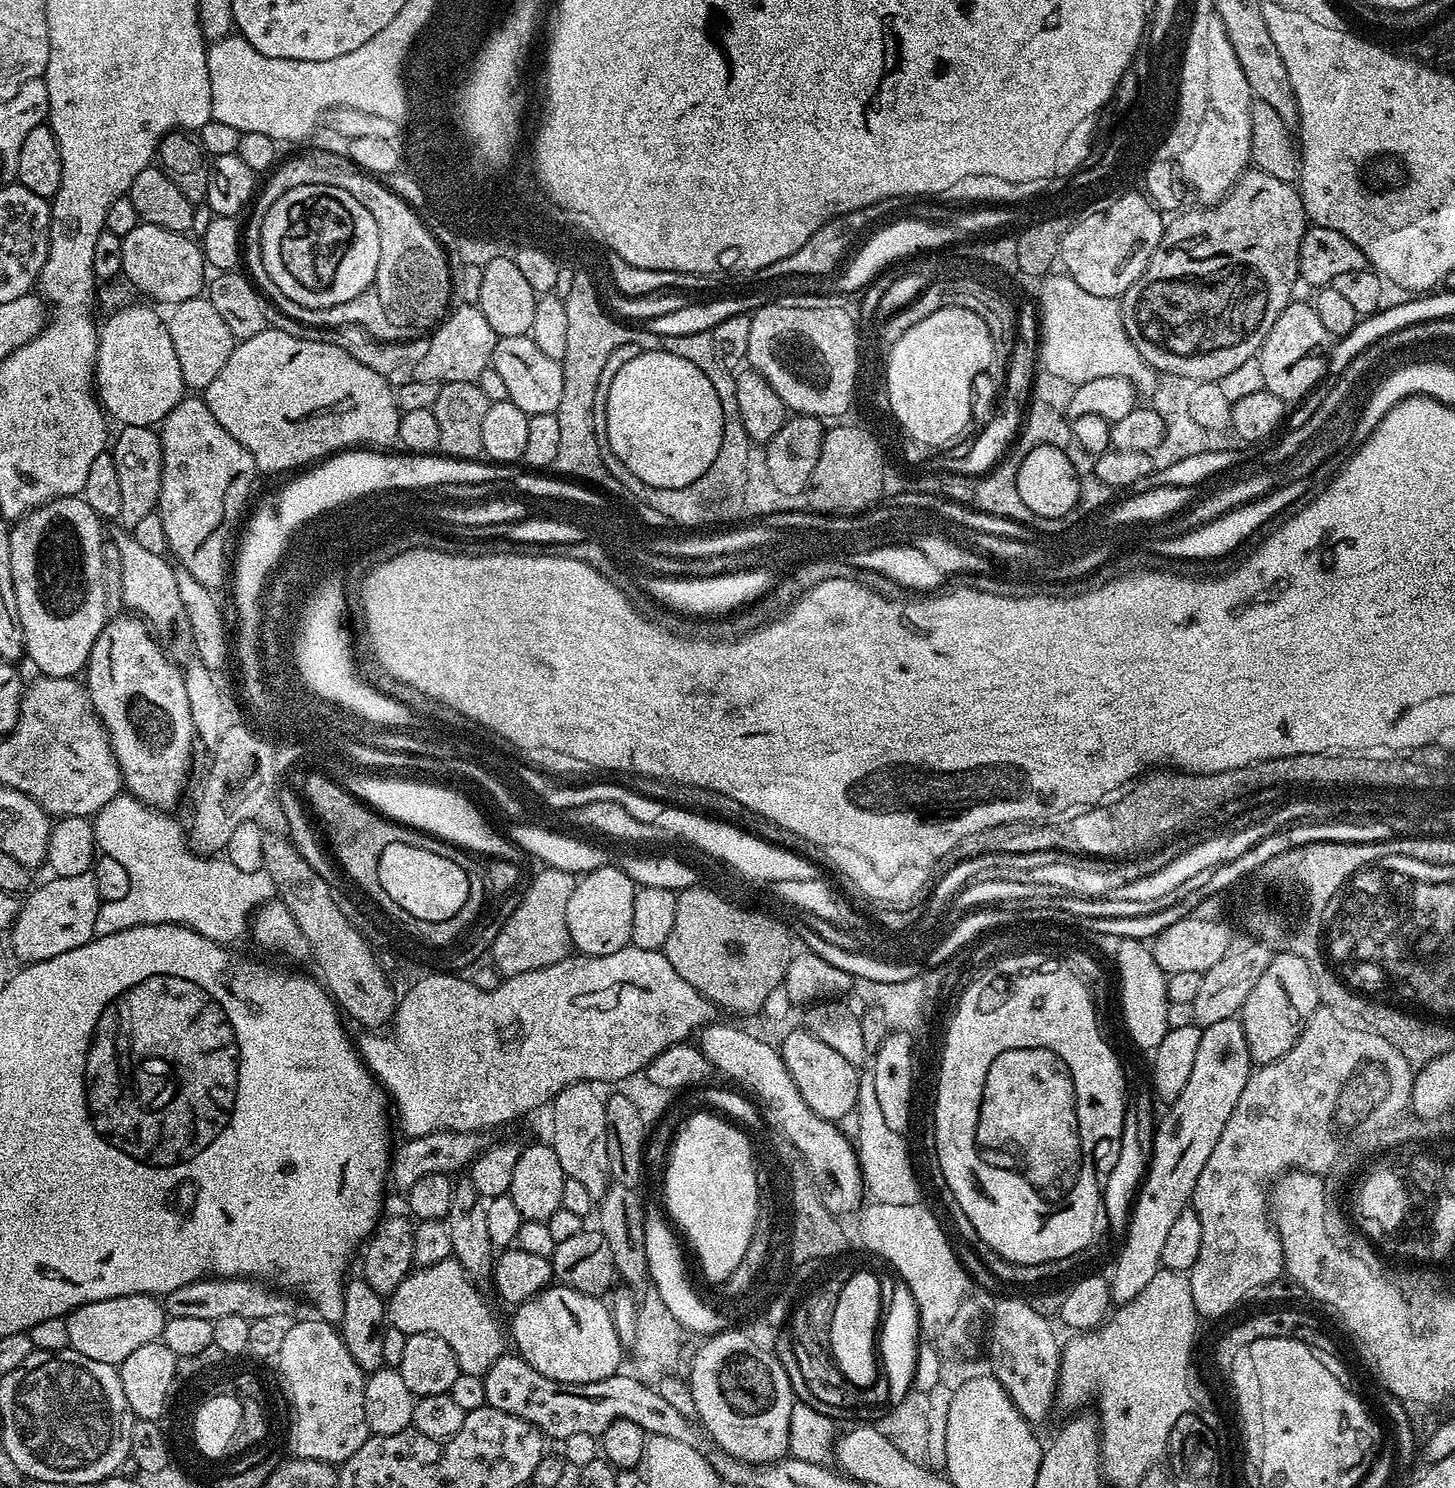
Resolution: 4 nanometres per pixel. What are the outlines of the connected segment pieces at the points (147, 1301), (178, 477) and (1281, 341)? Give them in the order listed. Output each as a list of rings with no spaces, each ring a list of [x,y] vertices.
[[[130,1294],[122,1298],[84,1304],[76,1309],[70,1324],[74,1329],[75,1343],[88,1344],[87,1359],[118,1366],[123,1360],[130,1358],[134,1350],[157,1343],[164,1329],[165,1319],[164,1309],[157,1297]]]
[[[183,398],[178,402],[162,423],[159,425],[158,433],[161,442],[161,450],[158,453],[160,458],[160,503],[158,505],[158,518],[162,522],[163,528],[166,529],[166,538],[168,539],[168,547],[171,555],[176,555],[179,567],[190,570],[190,574],[194,574],[194,578],[198,578],[198,582],[202,582],[202,586],[213,590],[219,589],[219,584],[225,583],[226,577],[230,572],[230,548],[228,552],[228,539],[232,536],[232,531],[236,528],[236,523],[241,523],[242,517],[245,515],[246,509],[249,507],[248,499],[252,496],[252,483],[258,477],[258,469],[254,458],[246,450],[246,446],[242,446],[230,434],[230,430],[226,430],[226,426],[221,426],[218,418],[214,418],[214,414],[210,414],[210,410],[206,406],[203,398]]]
[[[1293,302],[1278,314],[1278,322],[1266,334],[1258,359],[1262,366],[1265,389],[1286,402],[1299,402],[1317,387],[1316,384],[1326,376],[1330,353],[1330,337],[1326,326],[1322,326],[1318,314],[1311,303]]]

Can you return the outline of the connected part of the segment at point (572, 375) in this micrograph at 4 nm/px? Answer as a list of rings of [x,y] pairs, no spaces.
[[[583,270],[577,271],[570,296],[563,302],[566,306],[566,354],[562,361],[562,402],[558,402],[558,410],[554,413],[558,418],[558,458],[554,458],[552,468],[560,471],[561,477],[599,486],[608,494],[619,493],[621,486],[618,478],[606,470],[594,432],[594,392],[610,354],[626,343],[633,343],[643,350],[650,344],[650,330],[644,326],[627,328],[627,323],[609,314],[601,297],[598,294],[596,297],[591,278]]]

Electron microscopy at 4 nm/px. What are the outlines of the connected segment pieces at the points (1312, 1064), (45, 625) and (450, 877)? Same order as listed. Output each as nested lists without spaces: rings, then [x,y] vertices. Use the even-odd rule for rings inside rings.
[[[1318,1008],[1315,1014],[1308,1019],[1308,1025],[1302,1030],[1298,1042],[1282,1058],[1278,1058],[1269,1064],[1261,1064],[1253,1071],[1251,1078],[1246,1082],[1246,1090],[1242,1090],[1242,1098],[1238,1098],[1238,1106],[1234,1106],[1234,1114],[1230,1114],[1230,1122],[1226,1122],[1226,1130],[1222,1130],[1222,1138],[1214,1145],[1210,1158],[1206,1158],[1206,1166],[1202,1166],[1202,1174],[1198,1174],[1198,1182],[1192,1191],[1190,1207],[1198,1214],[1198,1222],[1202,1222],[1202,1246],[1198,1250],[1198,1262],[1194,1262],[1191,1272],[1187,1273],[1190,1282],[1190,1294],[1194,1294],[1194,1306],[1197,1317],[1224,1316],[1232,1312],[1251,1292],[1259,1293],[1261,1288],[1275,1279],[1281,1277],[1284,1272],[1284,1247],[1280,1241],[1280,1233],[1274,1227],[1270,1219],[1270,1185],[1279,1180],[1286,1172],[1299,1170],[1311,1172],[1313,1168],[1328,1168],[1332,1160],[1336,1160],[1336,1152],[1352,1140],[1352,1144],[1360,1144],[1360,1140],[1368,1140],[1372,1132],[1380,1132],[1387,1119],[1398,1114],[1407,1113],[1412,1103],[1412,1081],[1414,1068],[1403,1057],[1398,1049],[1392,1051],[1385,1039],[1377,1040],[1376,1036],[1360,1032],[1348,1032],[1348,1028],[1340,1028],[1328,1012],[1321,1012]]]
[[[63,496],[57,500],[49,500],[47,504],[41,504],[32,512],[27,512],[15,521],[10,528],[10,570],[14,578],[14,594],[16,595],[16,605],[18,606],[18,618],[22,622],[24,631],[24,651],[27,659],[32,659],[32,664],[37,668],[37,673],[45,676],[67,676],[75,677],[85,671],[88,663],[88,655],[98,638],[98,634],[105,626],[106,613],[104,610],[104,559],[102,550],[106,543],[106,536],[100,533],[101,517],[90,510],[90,506],[80,496]]]
[[[402,842],[388,844],[382,850],[378,862],[378,878],[386,894],[407,914],[426,922],[438,923],[453,918],[462,909],[468,898],[468,872],[441,855],[427,850],[403,845]]]

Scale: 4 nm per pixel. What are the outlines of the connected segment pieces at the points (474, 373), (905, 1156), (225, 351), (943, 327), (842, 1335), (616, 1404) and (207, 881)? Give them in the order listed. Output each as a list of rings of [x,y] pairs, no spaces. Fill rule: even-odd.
[[[460,304],[453,307],[427,337],[426,355],[422,362],[418,362],[415,379],[438,385],[479,381],[482,370],[489,368],[492,363],[497,339],[496,331],[490,322],[486,322],[486,314],[482,314],[477,305]]]
[[[870,1070],[859,1073],[858,1098],[854,1115],[858,1130],[854,1137],[856,1158],[860,1162],[860,1177],[864,1179],[867,1195],[875,1203],[886,1206],[910,1206],[921,1203],[920,1184],[912,1169],[912,1156],[908,1153],[905,1137],[890,1130],[886,1117],[882,1114],[874,1087],[874,1074]]]
[[[203,295],[175,305],[169,312],[172,313],[167,313],[166,321],[174,351],[178,354],[185,389],[208,388],[210,382],[214,382],[214,377],[221,372],[222,366],[226,366],[226,358],[230,358],[235,350],[238,343],[236,336],[230,334],[230,326],[226,326],[218,310],[214,310],[212,303]]]
[[[943,308],[930,318],[922,318],[918,326],[910,326],[902,338],[898,338],[886,352],[886,383],[889,396],[889,409],[896,415],[898,423],[904,427],[909,441],[928,444],[933,450],[939,449],[939,440],[948,436],[960,438],[965,435],[962,430],[962,418],[968,419],[968,384],[971,376],[990,360],[990,341],[986,322],[965,308]]]
[[[856,1272],[848,1281],[840,1285],[837,1306],[833,1320],[828,1326],[832,1356],[851,1383],[865,1390],[878,1380],[877,1337],[882,1317],[882,1296],[880,1300],[880,1280],[872,1272]]]
[[[505,1354],[486,1370],[482,1379],[487,1407],[506,1410],[506,1414],[537,1424],[549,1441],[565,1442],[576,1434],[600,1438],[612,1422],[625,1419],[637,1423],[645,1434],[674,1438],[699,1450],[704,1448],[704,1440],[706,1444],[705,1433],[691,1419],[678,1414],[655,1387],[627,1374],[602,1378],[598,1382],[558,1382],[546,1378],[546,1374],[538,1374],[538,1370],[518,1354]]]
[[[121,794],[110,798],[110,802],[106,802],[95,816],[91,817],[92,829],[94,830],[94,838],[96,839],[96,847],[103,855],[114,858],[126,869],[126,875],[130,877],[130,894],[126,894],[126,898],[122,898],[122,902],[103,902],[98,910],[98,918],[94,918],[94,930],[96,936],[105,936],[106,934],[118,934],[118,930],[130,930],[134,926],[142,926],[143,924],[181,924],[184,928],[193,928],[198,934],[202,934],[206,938],[210,938],[214,942],[225,946],[235,945],[235,940],[240,935],[247,933],[250,928],[250,921],[257,908],[268,903],[269,900],[276,896],[276,887],[270,878],[270,874],[266,871],[247,872],[246,870],[237,870],[235,866],[227,860],[227,858],[201,858],[199,855],[190,851],[189,845],[186,843],[186,832],[180,824],[175,820],[175,815],[167,814],[158,808],[152,808],[149,804],[143,804],[141,800],[137,800],[131,794]]]

